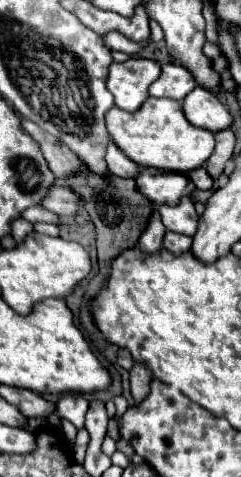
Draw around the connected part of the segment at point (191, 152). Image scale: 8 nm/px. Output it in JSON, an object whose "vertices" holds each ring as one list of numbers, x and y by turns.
{"vertices":[[148,98,134,114,114,106,106,114,106,128,114,144,140,166,186,174,192,168,200,168,214,152,214,134,192,126,186,120,180,102,170,98]]}

